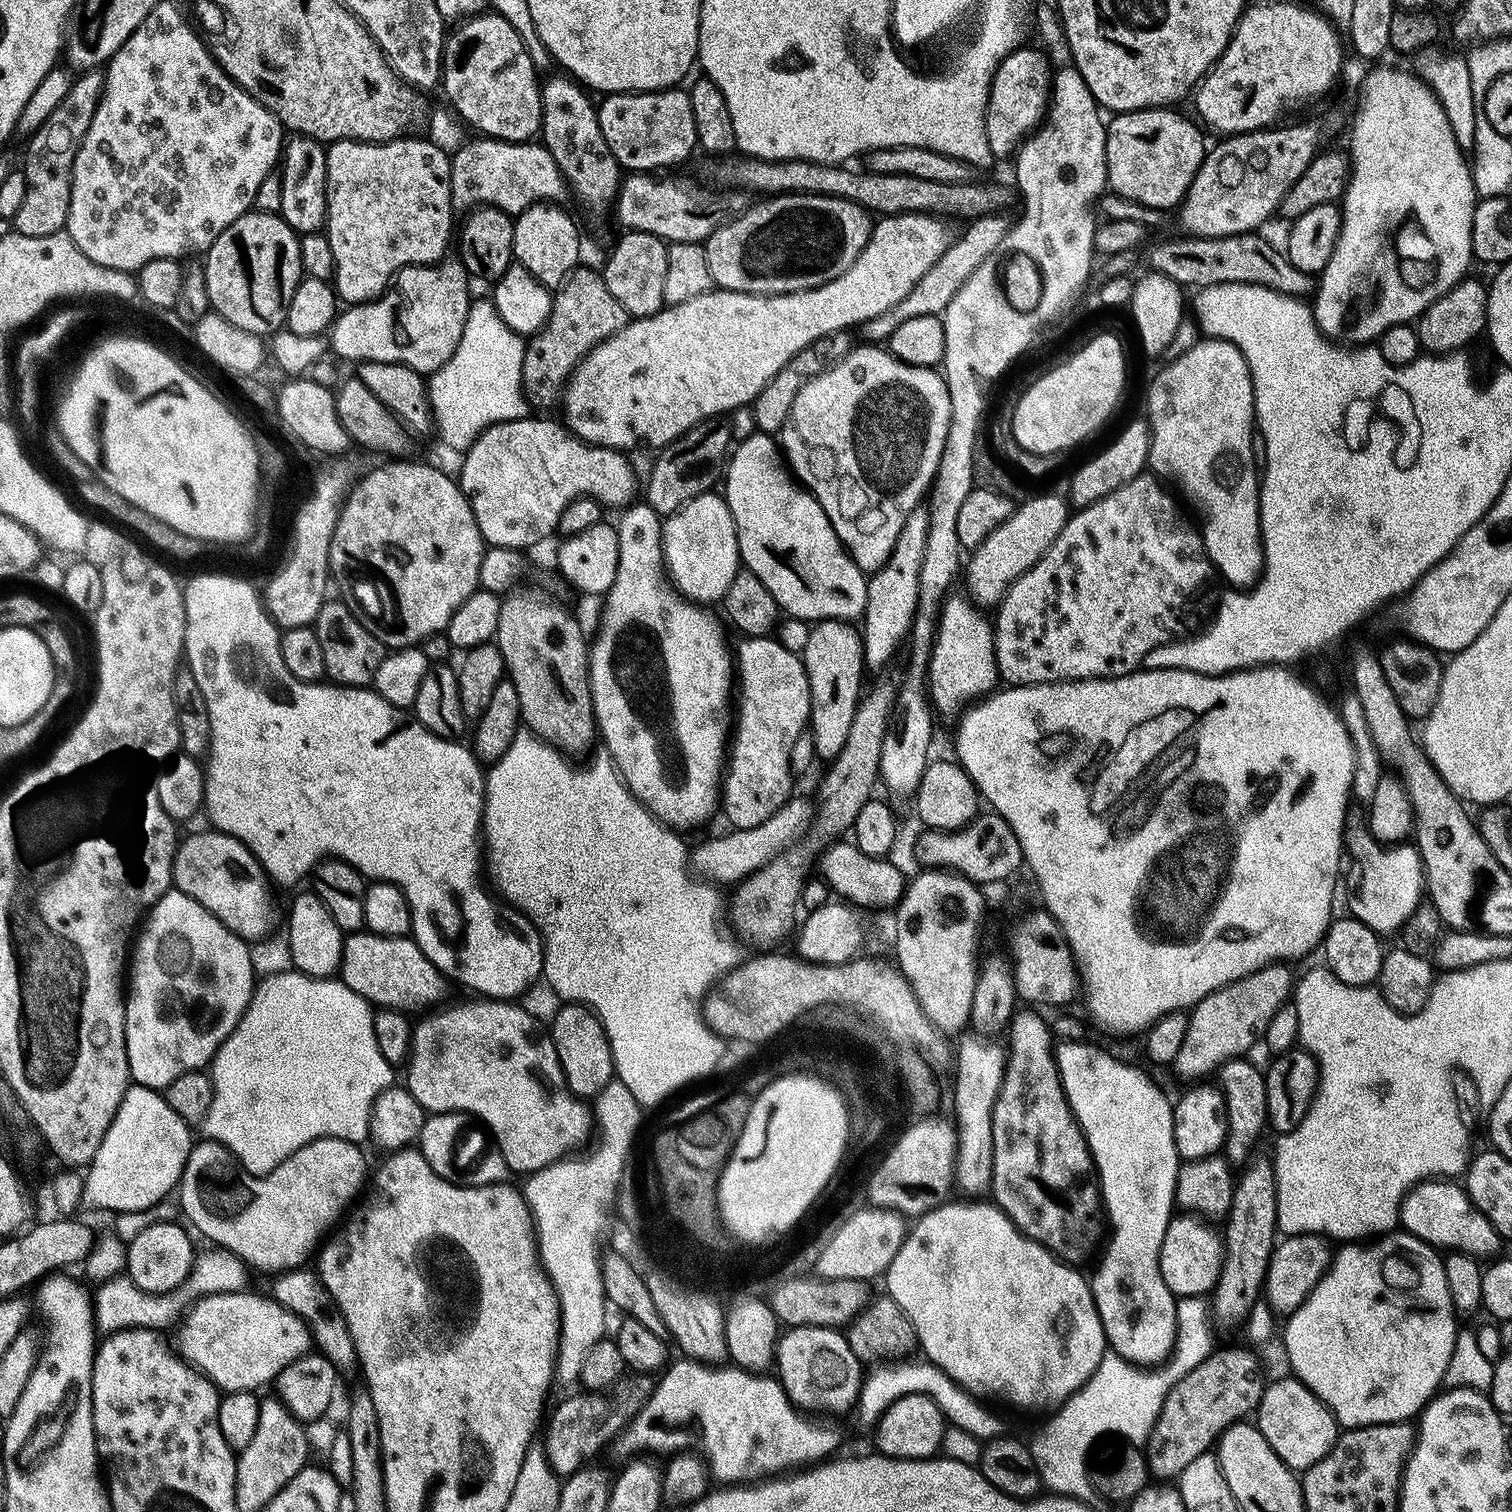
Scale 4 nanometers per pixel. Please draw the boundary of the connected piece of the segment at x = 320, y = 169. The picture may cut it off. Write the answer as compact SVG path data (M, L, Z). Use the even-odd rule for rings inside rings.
M302 135L292 139L282 149L284 172L279 173L282 190L279 215L297 233L304 234L315 228L323 229L328 218L328 158L323 143Z

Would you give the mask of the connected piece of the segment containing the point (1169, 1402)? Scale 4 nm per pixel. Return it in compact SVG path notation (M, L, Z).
M1217 1347L1170 1390L1152 1433L1148 1435L1149 1473L1160 1482L1175 1481L1194 1458L1209 1451L1219 1441L1228 1427L1255 1413L1265 1387L1264 1372L1254 1353L1244 1348Z

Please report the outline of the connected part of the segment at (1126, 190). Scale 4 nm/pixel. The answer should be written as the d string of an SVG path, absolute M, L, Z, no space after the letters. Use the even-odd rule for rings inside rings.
M1168 106L1144 108L1140 112L1117 112L1111 117L1112 120L1107 121L1108 188L1113 193L1157 210L1175 209L1183 201L1188 187L1194 182L1194 174L1198 174L1204 161L1206 143L1204 144L1204 136L1200 133L1201 125L1195 119L1187 120L1182 113L1176 111L1180 110Z

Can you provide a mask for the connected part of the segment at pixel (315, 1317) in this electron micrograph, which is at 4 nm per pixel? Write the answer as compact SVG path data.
M293 1270L290 1272L281 1272L275 1277L276 1280L270 1289L270 1295L273 1300L279 1302L283 1308L290 1310L300 1320L308 1326L311 1339L320 1354L327 1359L336 1368L337 1373L356 1372L358 1361L356 1359L356 1347L350 1338L346 1322L336 1311L332 1299L320 1281L319 1275L315 1271Z

